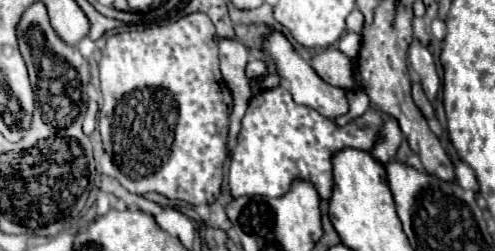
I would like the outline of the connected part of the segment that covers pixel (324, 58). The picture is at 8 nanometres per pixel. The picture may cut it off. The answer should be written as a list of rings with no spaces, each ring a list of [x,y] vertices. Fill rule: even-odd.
[[[327,48],[311,58],[311,66],[315,72],[331,86],[343,88],[343,90],[353,90],[355,84],[355,74],[353,74],[353,60],[339,52],[337,48]]]

